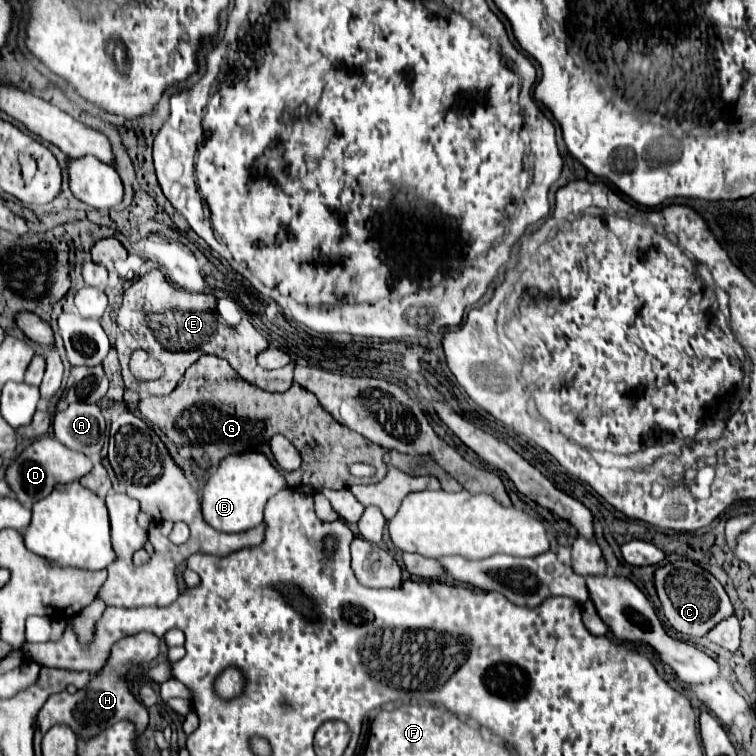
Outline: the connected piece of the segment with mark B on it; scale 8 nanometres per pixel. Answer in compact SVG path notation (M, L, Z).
M236 453L232 457L226 457L226 461L212 471L202 491L204 519L208 525L222 533L242 533L254 529L264 521L264 507L268 499L280 493L282 489L288 489L288 483L284 475L274 469L266 455Z

